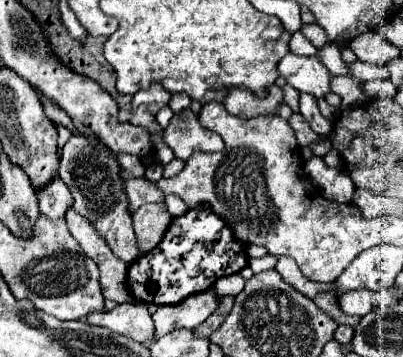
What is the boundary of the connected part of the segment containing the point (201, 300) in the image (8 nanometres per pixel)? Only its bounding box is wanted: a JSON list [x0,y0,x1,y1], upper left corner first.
[152,288,218,341]

